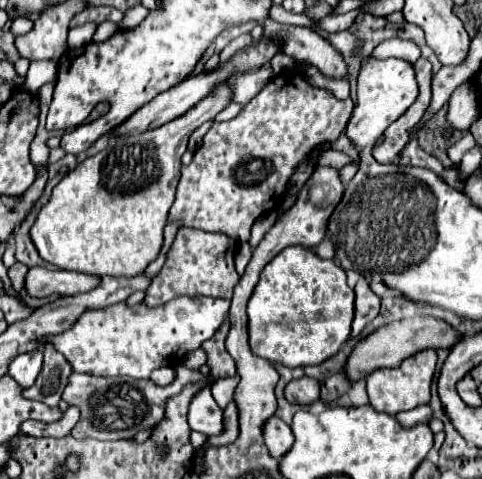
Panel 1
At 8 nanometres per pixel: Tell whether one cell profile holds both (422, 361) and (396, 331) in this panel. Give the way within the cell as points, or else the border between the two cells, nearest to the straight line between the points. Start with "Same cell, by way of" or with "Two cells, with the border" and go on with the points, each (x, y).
Two cells, with the border (377, 370), (379, 368), (396, 368), (403, 360), (410, 358), (413, 354), (417, 354), (417, 352), (436, 349)

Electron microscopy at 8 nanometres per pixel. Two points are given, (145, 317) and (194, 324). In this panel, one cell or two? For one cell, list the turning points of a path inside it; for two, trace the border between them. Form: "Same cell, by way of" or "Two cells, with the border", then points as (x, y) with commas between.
Same cell, by way of (194, 322)

